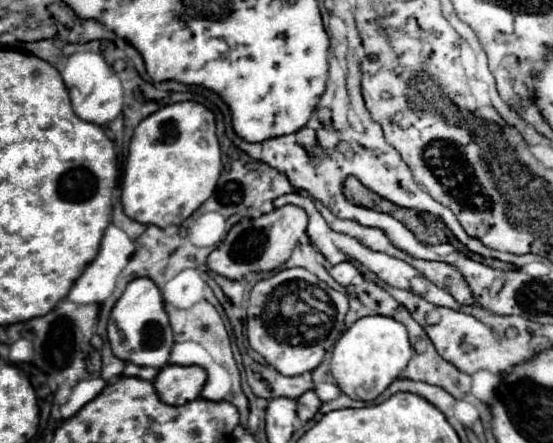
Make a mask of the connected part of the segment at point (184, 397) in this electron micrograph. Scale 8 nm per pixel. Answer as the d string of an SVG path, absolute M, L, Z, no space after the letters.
M166 364L156 380L154 388L166 404L186 404L200 396L206 382L206 370L200 366L174 366Z

